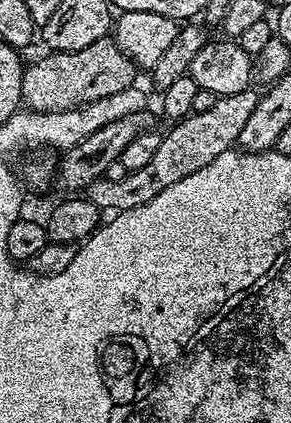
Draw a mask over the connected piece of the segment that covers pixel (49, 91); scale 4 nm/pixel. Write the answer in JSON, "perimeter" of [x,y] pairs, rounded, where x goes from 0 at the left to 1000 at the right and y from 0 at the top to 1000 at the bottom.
{"perimeter":[[[368,85],[302,104],[302,113],[275,113],[261,123],[203,128],[162,125],[162,137],[86,158],[76,170],[76,251],[124,265],[206,265],[210,260],[261,260],[306,241],[344,236],[357,227],[399,227],[399,217],[426,217],[443,203],[464,201],[460,173],[467,158],[454,139],[392,102],[388,87]]]}

